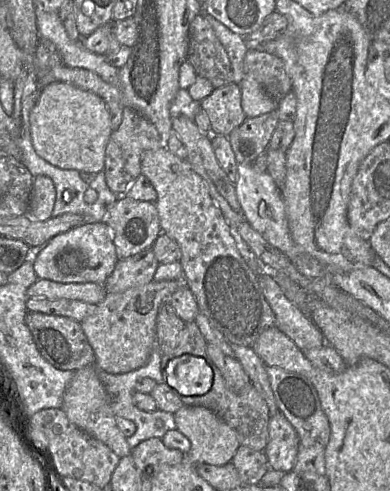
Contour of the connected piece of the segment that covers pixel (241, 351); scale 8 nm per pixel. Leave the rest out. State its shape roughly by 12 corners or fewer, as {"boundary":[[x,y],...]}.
{"boundary":[[230,344],[272,417],[280,412],[266,364],[251,347]]}

